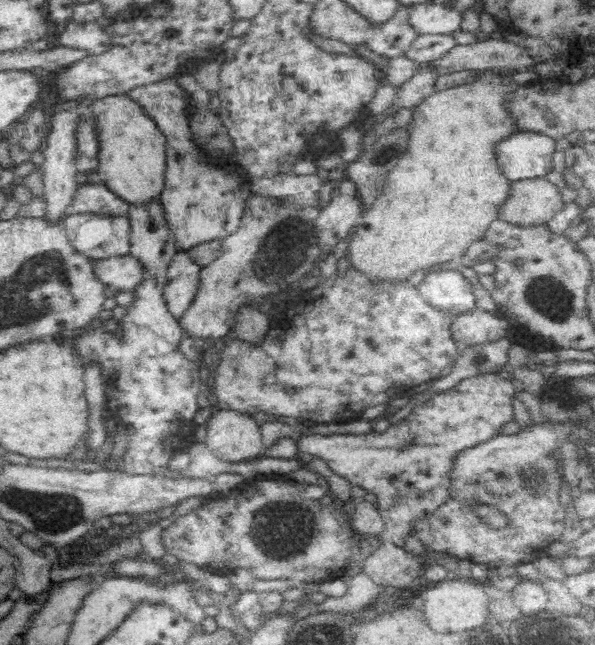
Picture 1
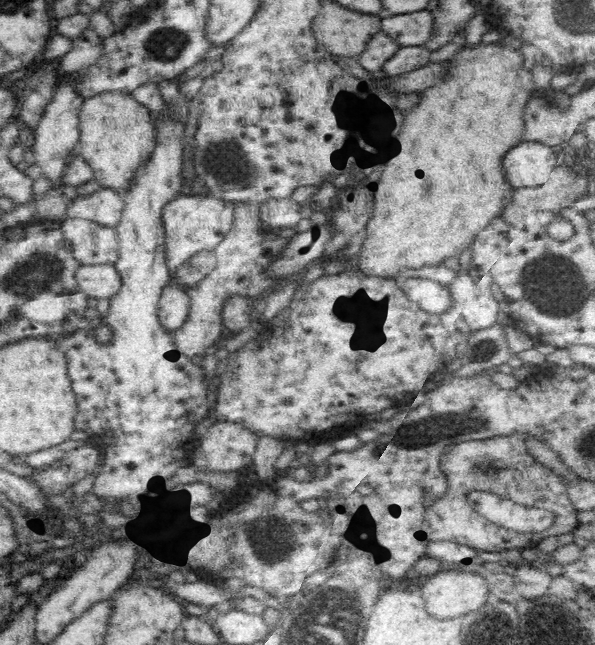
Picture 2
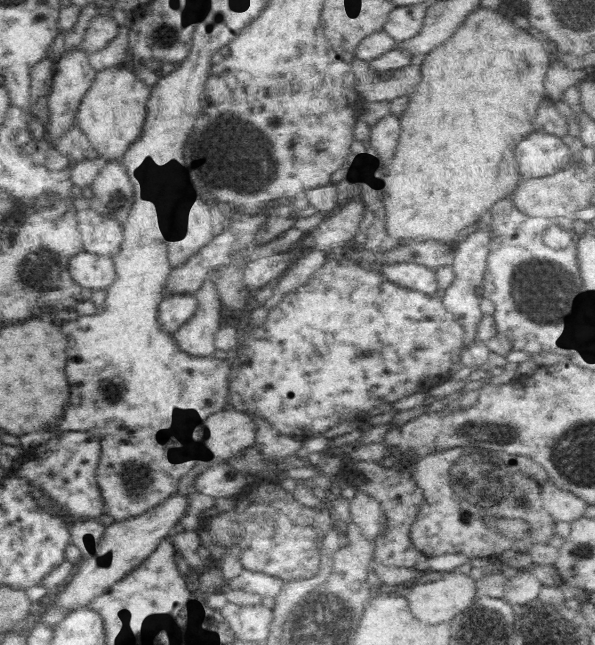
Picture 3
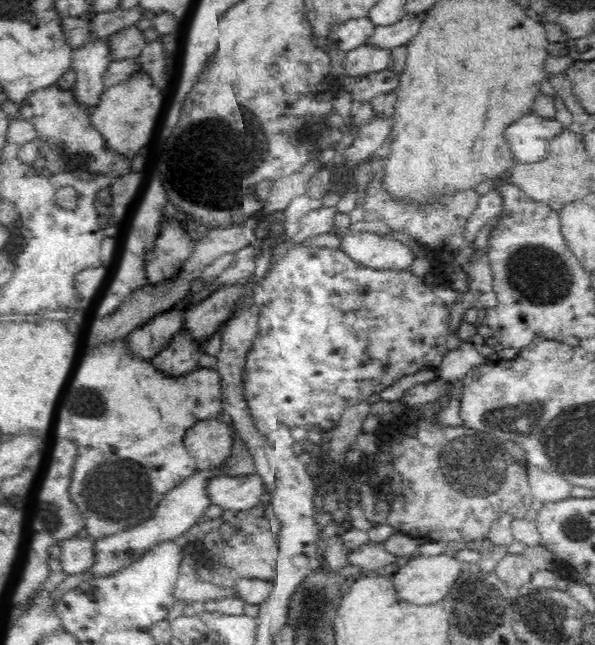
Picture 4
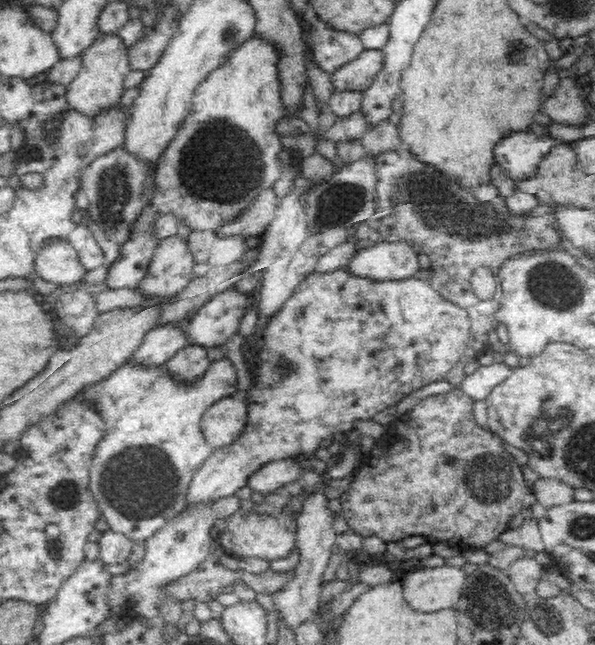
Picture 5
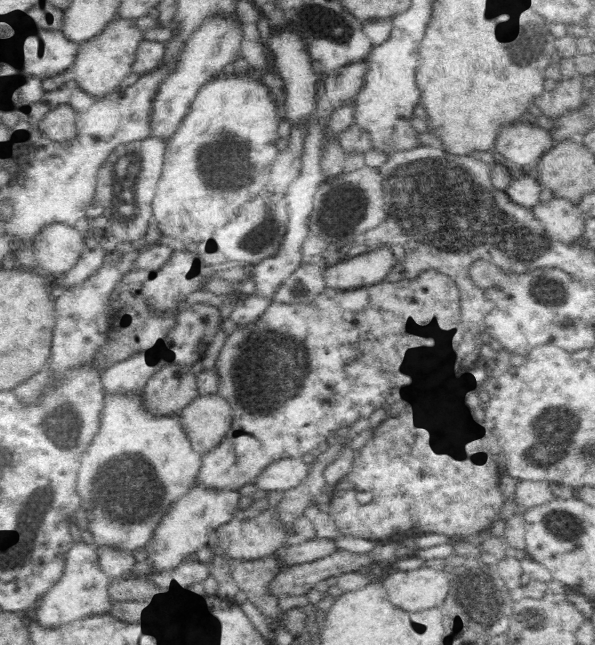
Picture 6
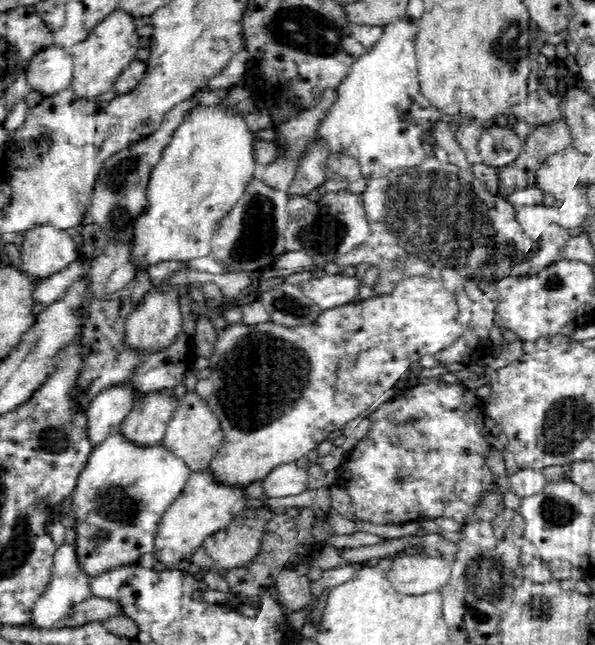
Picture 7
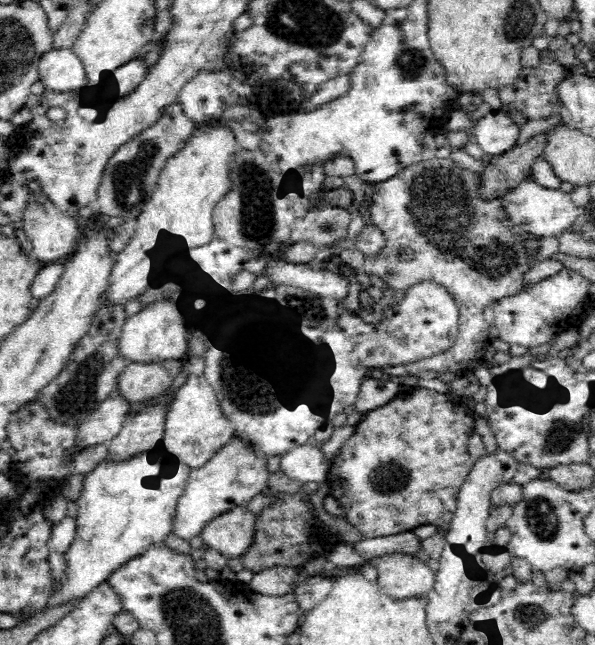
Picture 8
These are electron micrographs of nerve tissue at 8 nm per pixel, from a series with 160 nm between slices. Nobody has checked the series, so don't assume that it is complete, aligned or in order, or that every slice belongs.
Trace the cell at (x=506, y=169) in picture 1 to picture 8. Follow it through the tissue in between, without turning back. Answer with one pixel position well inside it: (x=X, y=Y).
(x=496, y=132)

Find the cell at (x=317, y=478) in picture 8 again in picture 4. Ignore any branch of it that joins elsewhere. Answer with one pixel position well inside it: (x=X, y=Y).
(x=241, y=493)

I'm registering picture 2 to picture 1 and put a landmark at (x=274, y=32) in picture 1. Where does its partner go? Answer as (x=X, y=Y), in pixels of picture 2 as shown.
(x=268, y=41)

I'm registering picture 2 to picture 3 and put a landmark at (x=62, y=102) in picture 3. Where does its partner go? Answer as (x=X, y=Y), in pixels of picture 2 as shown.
(x=56, y=111)

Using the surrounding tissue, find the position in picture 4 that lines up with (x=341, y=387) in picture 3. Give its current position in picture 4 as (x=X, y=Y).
(x=331, y=371)

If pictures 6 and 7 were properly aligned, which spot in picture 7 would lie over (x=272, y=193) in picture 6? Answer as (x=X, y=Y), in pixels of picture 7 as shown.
(x=265, y=204)

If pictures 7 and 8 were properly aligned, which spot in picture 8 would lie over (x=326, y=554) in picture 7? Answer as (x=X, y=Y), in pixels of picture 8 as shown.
(x=319, y=565)

